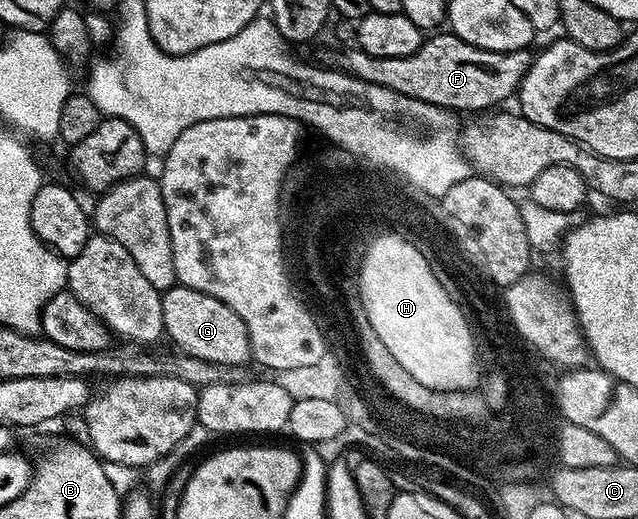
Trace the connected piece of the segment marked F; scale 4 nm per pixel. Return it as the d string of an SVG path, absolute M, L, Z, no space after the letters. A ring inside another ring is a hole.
M435 32L424 41L417 52L413 52L409 56L385 56L382 58L370 55L364 50L352 48L352 50L341 51L336 56L336 64L334 65L340 71L346 72L362 83L383 85L406 97L427 101L429 104L439 105L447 110L487 112L491 110L490 106L505 101L510 94L512 97L518 91L519 86L523 83L523 77L527 74L527 69L531 67L532 57L530 49L497 52L496 50L477 48L450 32Z

